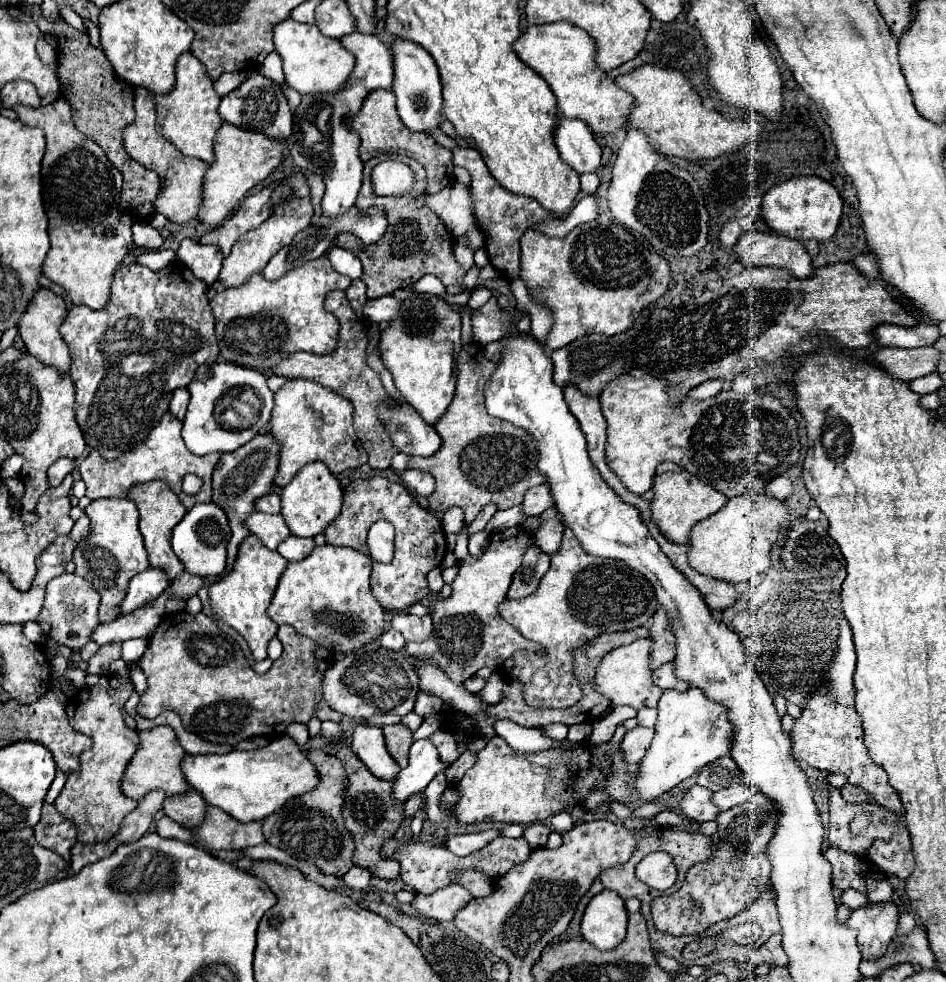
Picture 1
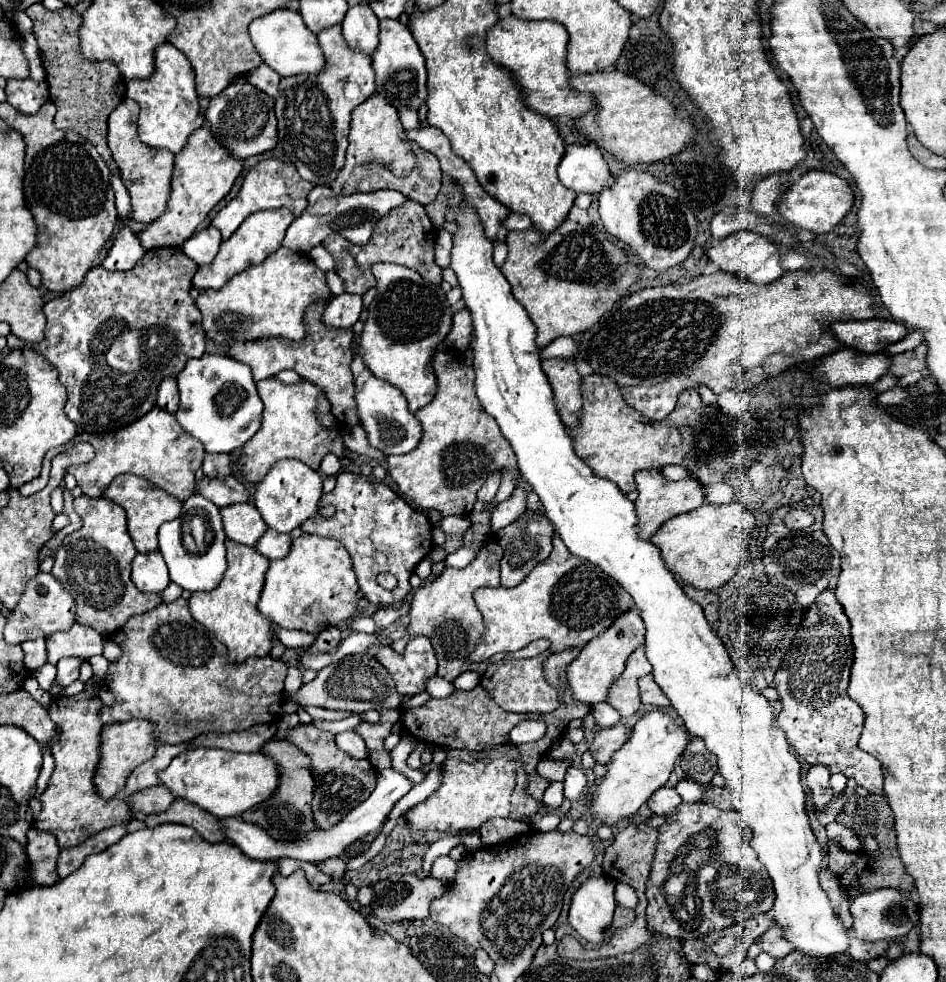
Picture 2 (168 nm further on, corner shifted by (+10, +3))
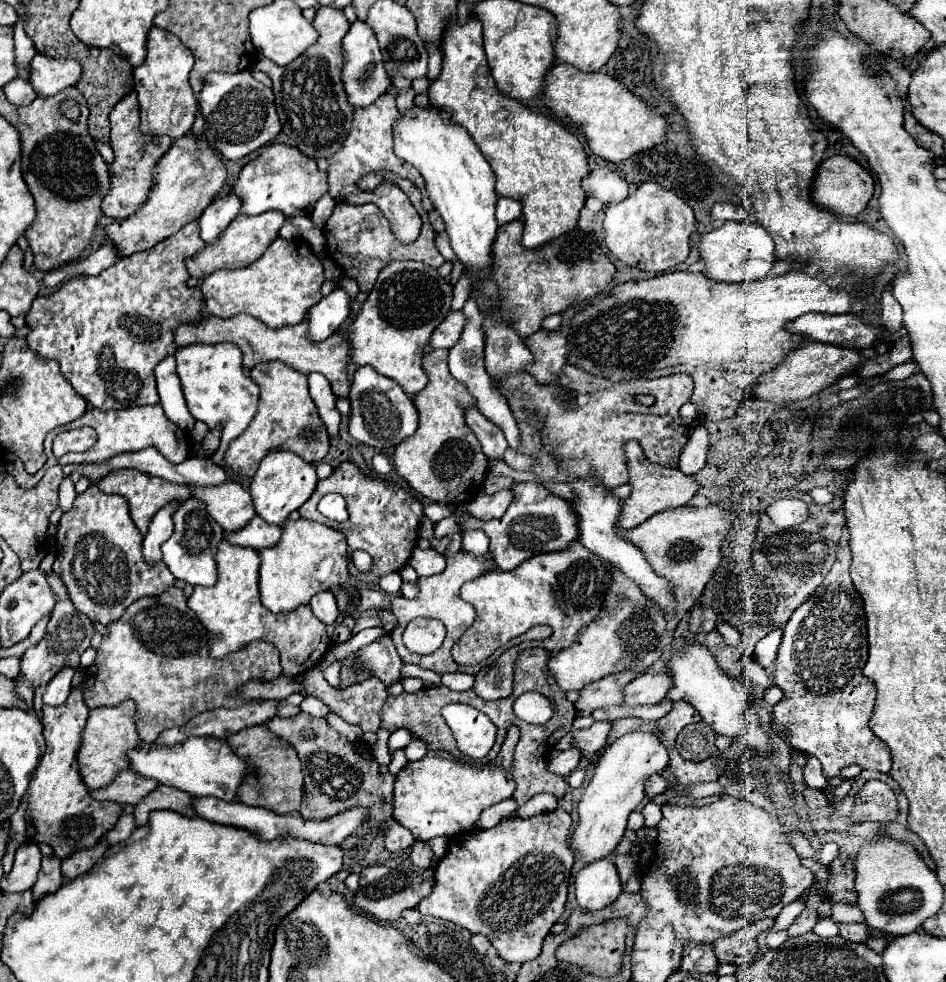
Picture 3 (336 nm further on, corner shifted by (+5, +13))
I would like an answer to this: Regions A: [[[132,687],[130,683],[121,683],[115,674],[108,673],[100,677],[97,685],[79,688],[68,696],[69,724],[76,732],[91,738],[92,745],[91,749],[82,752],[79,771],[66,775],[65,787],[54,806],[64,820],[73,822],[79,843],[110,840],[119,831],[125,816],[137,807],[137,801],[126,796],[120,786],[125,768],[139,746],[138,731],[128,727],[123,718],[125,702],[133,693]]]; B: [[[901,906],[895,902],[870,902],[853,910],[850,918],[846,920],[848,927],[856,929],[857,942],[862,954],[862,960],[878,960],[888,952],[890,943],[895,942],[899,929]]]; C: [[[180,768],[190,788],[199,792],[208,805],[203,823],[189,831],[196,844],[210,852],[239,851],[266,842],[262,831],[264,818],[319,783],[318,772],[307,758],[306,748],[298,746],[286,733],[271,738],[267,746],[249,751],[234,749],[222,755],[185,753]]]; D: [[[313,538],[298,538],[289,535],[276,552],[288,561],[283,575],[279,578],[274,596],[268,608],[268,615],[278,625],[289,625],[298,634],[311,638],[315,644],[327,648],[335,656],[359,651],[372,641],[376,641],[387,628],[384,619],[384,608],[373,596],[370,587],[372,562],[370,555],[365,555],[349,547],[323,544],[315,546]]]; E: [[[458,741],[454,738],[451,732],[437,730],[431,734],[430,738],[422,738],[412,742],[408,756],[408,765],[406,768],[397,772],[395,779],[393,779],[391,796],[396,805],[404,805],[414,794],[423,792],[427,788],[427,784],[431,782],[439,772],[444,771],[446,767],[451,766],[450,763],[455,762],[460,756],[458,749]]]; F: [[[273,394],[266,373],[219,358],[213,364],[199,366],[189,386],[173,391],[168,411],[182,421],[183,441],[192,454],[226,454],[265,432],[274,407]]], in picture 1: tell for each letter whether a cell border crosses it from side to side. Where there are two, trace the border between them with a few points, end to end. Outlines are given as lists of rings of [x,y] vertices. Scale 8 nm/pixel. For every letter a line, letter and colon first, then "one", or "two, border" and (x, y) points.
A: one
B: one
C: two, border (208, 806), (221, 807), (242, 822), (261, 821)
D: two, border (314, 545), (305, 557), (288, 562)
E: two, border (430, 738), (439, 758), (443, 762), (447, 761), (449, 763)
F: two, border (186, 386), (189, 398), (183, 420)

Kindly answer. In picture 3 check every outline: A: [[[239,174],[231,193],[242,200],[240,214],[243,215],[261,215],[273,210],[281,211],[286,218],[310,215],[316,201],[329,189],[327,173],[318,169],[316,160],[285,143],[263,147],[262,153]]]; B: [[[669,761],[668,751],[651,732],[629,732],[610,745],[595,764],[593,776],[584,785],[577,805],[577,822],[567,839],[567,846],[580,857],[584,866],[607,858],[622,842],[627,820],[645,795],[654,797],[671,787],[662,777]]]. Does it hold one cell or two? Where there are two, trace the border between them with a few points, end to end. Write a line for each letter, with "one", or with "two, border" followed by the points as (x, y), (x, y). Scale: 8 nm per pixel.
A: one
B: two, border (661, 774), (654, 773), (644, 781), (643, 788), (645, 794)

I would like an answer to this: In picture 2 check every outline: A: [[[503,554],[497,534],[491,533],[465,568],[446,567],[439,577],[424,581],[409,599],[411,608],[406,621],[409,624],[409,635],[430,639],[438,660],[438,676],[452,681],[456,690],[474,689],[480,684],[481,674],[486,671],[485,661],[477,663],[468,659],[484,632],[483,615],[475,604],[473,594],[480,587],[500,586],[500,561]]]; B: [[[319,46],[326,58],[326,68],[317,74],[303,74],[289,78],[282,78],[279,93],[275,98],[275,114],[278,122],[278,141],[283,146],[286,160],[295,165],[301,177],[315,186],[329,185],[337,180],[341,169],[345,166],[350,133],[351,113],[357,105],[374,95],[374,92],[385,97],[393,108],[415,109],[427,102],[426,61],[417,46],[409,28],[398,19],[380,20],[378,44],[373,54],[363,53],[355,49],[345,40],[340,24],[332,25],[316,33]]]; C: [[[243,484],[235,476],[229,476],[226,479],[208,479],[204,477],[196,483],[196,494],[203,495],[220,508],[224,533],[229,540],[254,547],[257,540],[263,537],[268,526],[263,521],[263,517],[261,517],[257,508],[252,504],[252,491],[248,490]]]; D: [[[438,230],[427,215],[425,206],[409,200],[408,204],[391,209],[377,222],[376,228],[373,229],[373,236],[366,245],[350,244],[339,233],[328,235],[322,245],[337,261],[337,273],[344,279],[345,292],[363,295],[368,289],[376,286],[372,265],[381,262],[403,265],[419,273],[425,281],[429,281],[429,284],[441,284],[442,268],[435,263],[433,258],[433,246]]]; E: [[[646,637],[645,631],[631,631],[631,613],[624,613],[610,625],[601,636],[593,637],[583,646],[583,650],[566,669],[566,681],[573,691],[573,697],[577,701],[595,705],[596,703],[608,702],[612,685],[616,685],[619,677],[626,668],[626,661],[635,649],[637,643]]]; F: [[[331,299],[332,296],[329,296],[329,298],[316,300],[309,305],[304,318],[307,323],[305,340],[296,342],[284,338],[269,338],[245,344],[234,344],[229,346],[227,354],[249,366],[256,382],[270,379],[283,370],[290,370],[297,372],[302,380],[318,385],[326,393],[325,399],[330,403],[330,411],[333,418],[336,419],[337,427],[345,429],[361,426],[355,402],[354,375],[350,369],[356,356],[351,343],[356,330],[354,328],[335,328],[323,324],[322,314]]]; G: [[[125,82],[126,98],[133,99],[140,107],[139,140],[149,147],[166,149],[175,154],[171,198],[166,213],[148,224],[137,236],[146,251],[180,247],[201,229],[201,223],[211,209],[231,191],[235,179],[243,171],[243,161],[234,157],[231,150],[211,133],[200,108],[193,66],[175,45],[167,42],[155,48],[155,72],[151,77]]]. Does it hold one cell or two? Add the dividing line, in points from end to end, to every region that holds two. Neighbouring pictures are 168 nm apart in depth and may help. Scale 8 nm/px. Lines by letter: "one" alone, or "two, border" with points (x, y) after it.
A: two, border (480, 675), (475, 670), (467, 670), (461, 672), (452, 681)
B: two, border (370, 56), (374, 74), (376, 91)
C: two, border (251, 503), (233, 503), (220, 508)
D: one
E: one
F: one
G: two, border (206, 123), (197, 128), (188, 137), (184, 147), (175, 155)

